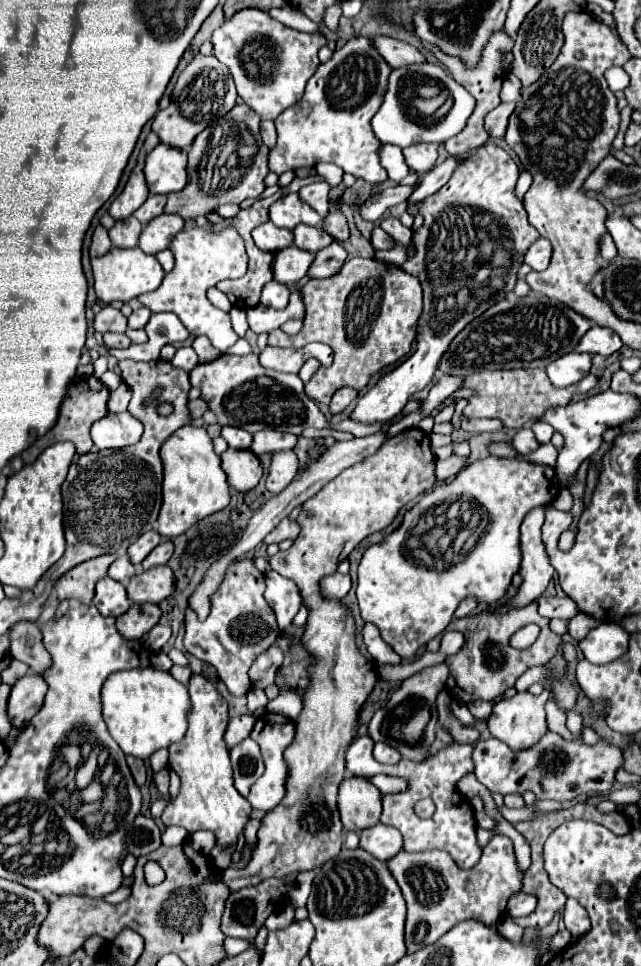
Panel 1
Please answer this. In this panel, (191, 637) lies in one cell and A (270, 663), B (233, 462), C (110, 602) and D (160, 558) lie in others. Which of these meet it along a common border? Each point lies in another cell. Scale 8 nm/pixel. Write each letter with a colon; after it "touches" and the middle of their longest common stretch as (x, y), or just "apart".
A: touches (258, 656)
B: apart
C: apart
D: apart

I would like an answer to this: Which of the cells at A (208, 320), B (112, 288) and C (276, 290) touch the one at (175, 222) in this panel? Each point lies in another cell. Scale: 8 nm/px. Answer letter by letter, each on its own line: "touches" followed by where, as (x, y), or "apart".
A: touches (174, 237)
B: touches (144, 251)
C: apart

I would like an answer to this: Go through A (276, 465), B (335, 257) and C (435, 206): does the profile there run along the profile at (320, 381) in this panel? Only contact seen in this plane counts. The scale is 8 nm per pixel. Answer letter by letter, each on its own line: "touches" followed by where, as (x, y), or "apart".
A: apart
B: touches (331, 275)
C: touches (422, 297)

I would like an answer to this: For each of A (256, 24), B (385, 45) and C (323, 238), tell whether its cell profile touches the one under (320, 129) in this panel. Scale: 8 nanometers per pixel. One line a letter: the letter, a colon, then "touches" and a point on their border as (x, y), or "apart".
A: touches (302, 94)
B: touches (380, 54)
C: apart

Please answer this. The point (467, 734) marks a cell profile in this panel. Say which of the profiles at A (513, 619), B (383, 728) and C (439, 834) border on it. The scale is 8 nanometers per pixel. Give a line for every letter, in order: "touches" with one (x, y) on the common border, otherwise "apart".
A: touches (448, 693)
B: touches (436, 706)
C: touches (463, 743)

